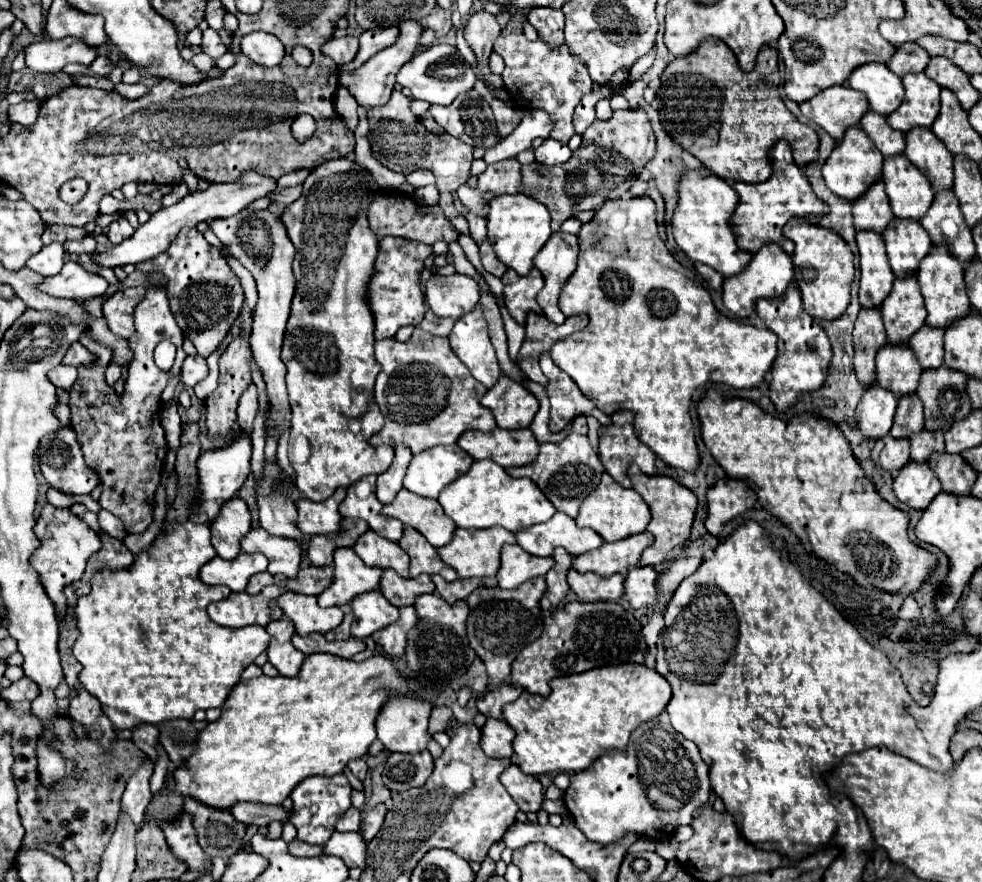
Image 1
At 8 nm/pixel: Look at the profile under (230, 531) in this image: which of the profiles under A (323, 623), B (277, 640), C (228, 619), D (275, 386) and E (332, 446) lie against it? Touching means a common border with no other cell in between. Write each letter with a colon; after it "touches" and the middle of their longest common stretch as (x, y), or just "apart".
A: apart
B: apart
C: apart
D: apart
E: apart

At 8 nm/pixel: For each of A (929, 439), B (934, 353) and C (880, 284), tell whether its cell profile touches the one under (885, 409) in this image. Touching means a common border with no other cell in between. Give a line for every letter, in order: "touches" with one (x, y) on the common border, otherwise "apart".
A: apart
B: apart
C: apart

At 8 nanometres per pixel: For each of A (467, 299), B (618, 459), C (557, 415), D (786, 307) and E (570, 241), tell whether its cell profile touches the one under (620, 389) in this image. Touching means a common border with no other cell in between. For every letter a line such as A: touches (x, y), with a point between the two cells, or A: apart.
A: apart
B: touches (635, 432)
C: touches (577, 386)
D: touches (776, 348)
E: touches (568, 279)

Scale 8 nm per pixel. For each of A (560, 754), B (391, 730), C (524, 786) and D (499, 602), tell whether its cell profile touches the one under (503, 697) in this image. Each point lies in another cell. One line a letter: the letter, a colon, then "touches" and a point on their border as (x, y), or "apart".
A: touches (509, 703)
B: apart
C: apart
D: touches (497, 686)

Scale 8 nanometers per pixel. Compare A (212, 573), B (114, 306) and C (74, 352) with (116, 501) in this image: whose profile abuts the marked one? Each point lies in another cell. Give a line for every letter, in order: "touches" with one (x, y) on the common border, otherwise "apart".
A: apart
B: touches (134, 309)
C: touches (90, 353)

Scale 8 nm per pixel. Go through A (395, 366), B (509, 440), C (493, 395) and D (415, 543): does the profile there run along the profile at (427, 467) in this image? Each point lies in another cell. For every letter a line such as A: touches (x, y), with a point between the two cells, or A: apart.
A: touches (433, 447)
B: touches (466, 452)
C: apart
D: apart

